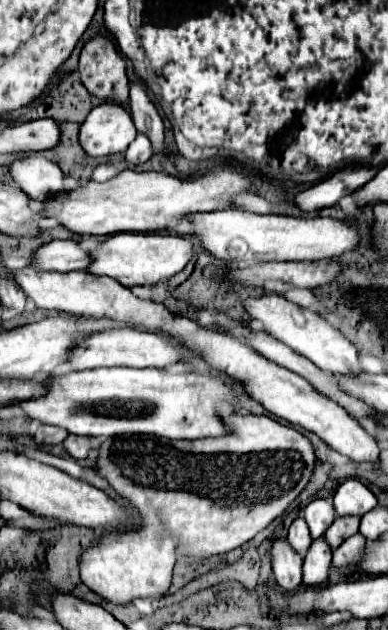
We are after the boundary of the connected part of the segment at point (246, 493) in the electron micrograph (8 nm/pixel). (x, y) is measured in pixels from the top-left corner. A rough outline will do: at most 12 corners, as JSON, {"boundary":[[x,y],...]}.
{"boundary":[[270,416],[206,440],[106,438],[98,472],[142,528],[80,556],[112,604],[162,598],[174,548],[250,542],[314,446]]}

